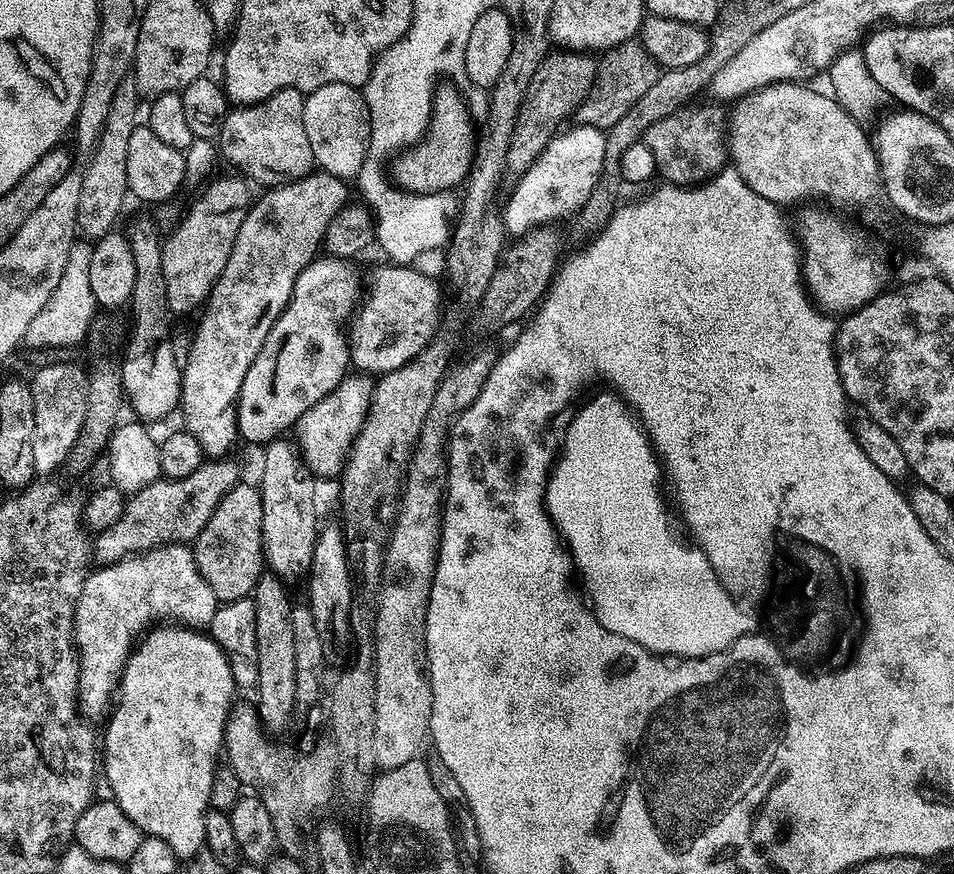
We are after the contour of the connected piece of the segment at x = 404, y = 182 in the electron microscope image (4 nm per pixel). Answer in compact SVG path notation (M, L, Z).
M437 87L432 120L423 140L395 157L394 180L405 192L446 192L467 181L468 167L472 165L474 124L468 121L463 102L452 100L455 96L454 89Z

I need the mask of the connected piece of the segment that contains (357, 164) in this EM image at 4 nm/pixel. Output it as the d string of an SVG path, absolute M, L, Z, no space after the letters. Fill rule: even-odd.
M327 83L318 90L307 93L303 106L306 138L310 141L313 163L323 172L345 182L357 179L368 148L368 118L361 91L346 83Z

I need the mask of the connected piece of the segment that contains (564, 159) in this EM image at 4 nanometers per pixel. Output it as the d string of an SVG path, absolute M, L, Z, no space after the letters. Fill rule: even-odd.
M576 124L572 128L565 127L553 136L551 142L538 154L538 158L524 172L519 173L516 189L507 196L506 203L502 208L504 217L504 230L509 237L526 235L531 228L538 228L542 224L552 224L560 222L563 216L575 217L580 208L589 198L591 191L600 180L603 172L603 159L605 157L606 142L605 133L598 128L592 128L586 124Z

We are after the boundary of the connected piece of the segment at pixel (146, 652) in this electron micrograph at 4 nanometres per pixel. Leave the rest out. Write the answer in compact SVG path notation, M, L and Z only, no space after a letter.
M156 626L153 628L156 629L129 651L128 661L124 664L124 671L120 674L118 695L107 717L107 720L109 719L108 729L105 730L104 736L102 732L102 776L108 779L108 784L112 787L111 799L115 800L116 805L138 825L144 836L162 838L162 842L167 842L170 850L174 850L176 857L187 858L205 847L204 818L210 811L211 786L218 771L216 759L224 752L224 731L228 725L228 717L232 715L234 707L232 699L238 695L238 689L230 674L230 662L222 649L212 640L211 635L192 626Z

